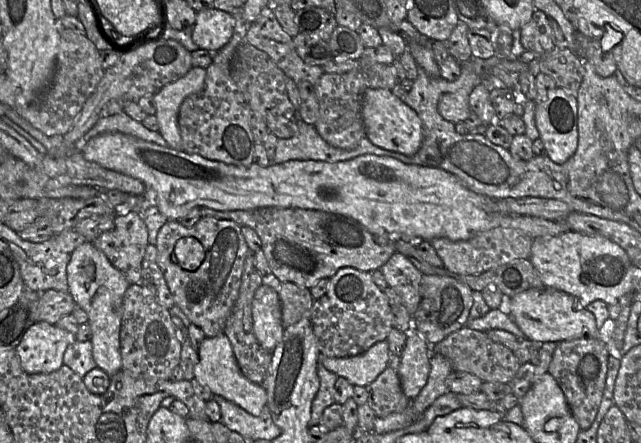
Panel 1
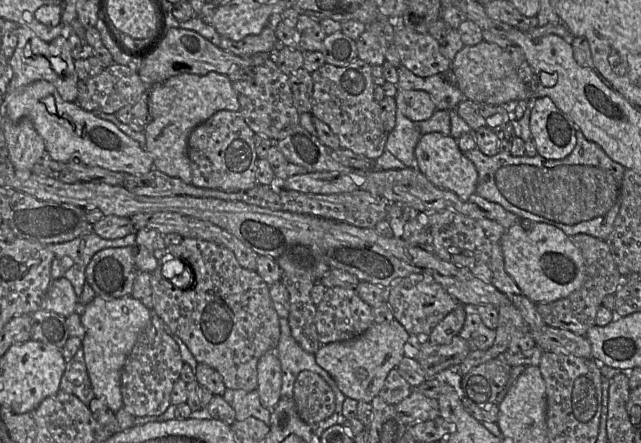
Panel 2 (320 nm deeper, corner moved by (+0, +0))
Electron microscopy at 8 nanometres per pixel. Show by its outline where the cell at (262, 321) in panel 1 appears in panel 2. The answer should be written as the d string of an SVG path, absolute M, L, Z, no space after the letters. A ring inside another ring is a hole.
M275 350L262 355L257 364L257 390L260 402L272 410L281 399L282 368Z

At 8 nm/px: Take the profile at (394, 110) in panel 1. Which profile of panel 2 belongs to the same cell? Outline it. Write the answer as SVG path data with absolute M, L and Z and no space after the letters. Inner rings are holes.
M436 132L421 135L415 146L414 156L414 167L436 187L452 191L462 200L467 200L475 193L477 170L458 148L457 140L452 136Z

